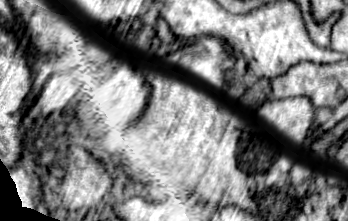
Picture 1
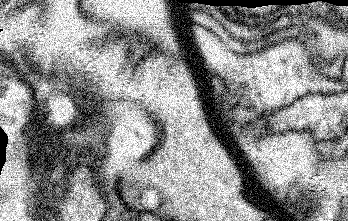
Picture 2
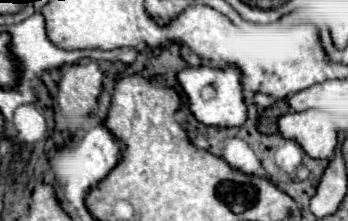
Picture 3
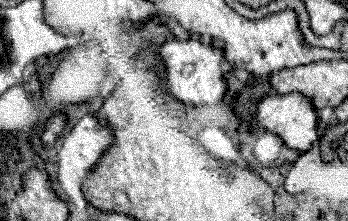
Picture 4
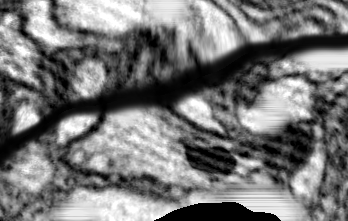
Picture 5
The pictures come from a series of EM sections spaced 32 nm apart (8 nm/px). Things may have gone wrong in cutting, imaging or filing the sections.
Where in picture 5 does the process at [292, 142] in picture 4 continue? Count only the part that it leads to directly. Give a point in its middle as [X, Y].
[292, 97]

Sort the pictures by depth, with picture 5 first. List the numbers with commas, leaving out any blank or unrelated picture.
5, 1, 2, 3, 4

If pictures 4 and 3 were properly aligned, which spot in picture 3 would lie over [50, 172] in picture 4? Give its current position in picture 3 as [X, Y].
[55, 187]

